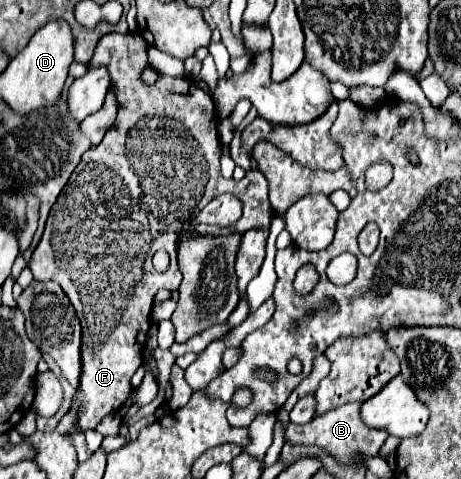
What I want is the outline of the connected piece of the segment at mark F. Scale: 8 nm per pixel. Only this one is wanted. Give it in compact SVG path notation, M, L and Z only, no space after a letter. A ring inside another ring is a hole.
M107 34L99 40L89 68L103 64L109 70L113 86L117 86L119 114L111 130L103 136L101 144L89 148L73 170L69 182L49 212L43 238L29 262L33 280L55 280L63 288L83 326L83 374L73 402L73 408L79 410L77 424L83 432L95 428L103 416L117 412L119 406L125 404L129 394L129 378L143 364L143 348L147 342L145 334L151 326L149 316L153 304L143 302L151 302L161 288L179 288L181 272L175 258L175 242L185 226L195 220L197 210L203 210L205 204L209 204L221 192L231 192L233 196L241 198L243 216L237 220L237 224L229 228L197 224L199 234L213 236L247 232L251 228L269 228L273 220L273 210L267 200L267 180L259 170L251 170L239 182L233 178L225 180L219 172L217 160L221 158L221 142L217 134L217 112L213 98L195 86L195 82L189 84L187 78L163 76L155 86L145 86L141 82L141 72L149 66L145 46L147 44L141 36L131 34ZM153 132L163 140L153 140ZM157 250L167 250L171 256L171 264L163 274L151 264Z

